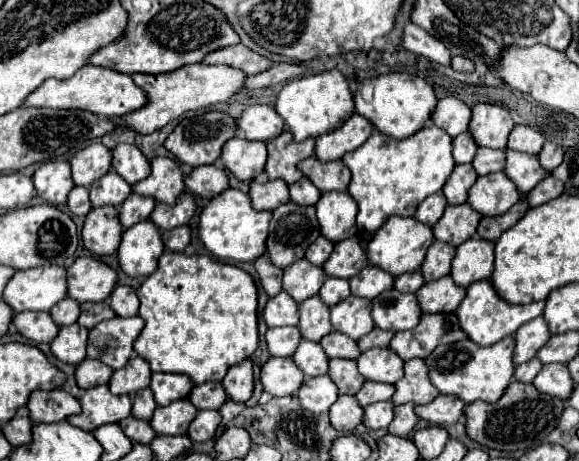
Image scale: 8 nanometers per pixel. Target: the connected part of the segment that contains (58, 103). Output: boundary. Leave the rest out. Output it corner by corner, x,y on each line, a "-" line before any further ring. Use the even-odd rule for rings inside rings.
84,65
68,79
48,79
24,101
24,107
50,107
50,109
82,109
98,117
114,117
136,111
146,103
144,91
132,81
130,75
122,75
112,69

